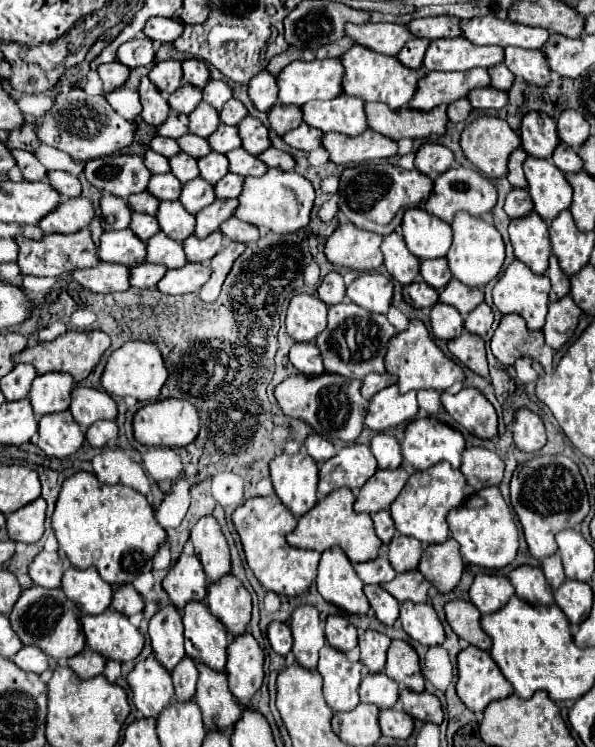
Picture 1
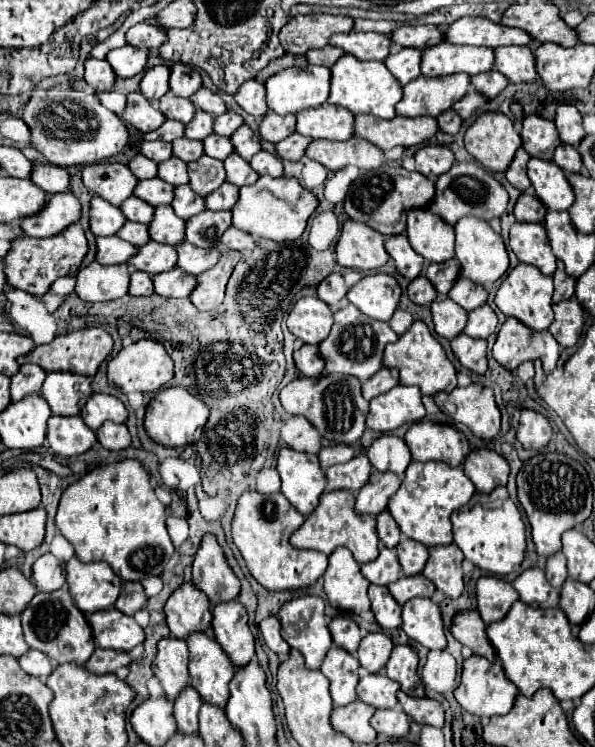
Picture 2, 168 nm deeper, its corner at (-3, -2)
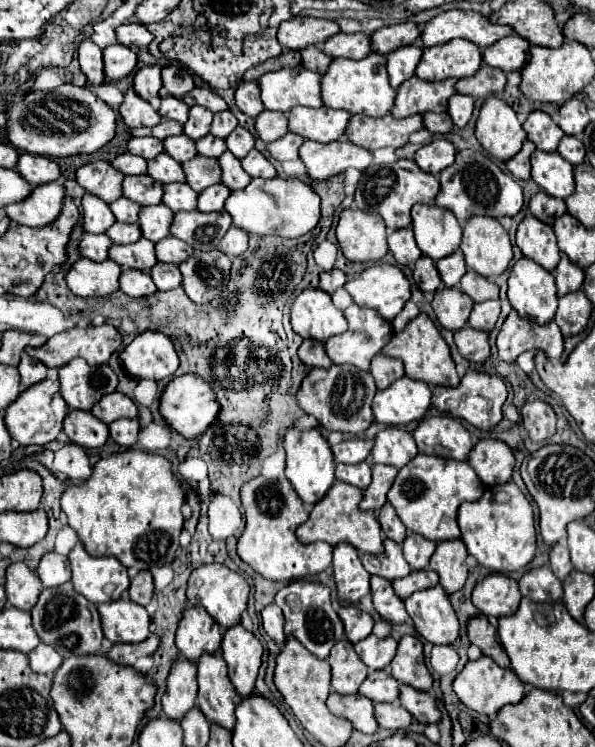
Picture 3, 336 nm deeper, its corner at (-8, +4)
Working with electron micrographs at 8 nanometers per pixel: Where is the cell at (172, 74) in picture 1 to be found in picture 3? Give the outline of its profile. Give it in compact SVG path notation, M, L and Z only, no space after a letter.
M144 66L134 74L134 90L138 96L144 100L150 100L152 96L158 96L162 88L162 78L160 78L160 66Z

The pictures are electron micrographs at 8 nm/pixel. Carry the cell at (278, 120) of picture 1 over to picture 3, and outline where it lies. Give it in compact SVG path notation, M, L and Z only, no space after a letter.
M264 110L256 118L256 132L264 142L274 142L274 140L282 138L288 132L286 114L274 112L274 110Z

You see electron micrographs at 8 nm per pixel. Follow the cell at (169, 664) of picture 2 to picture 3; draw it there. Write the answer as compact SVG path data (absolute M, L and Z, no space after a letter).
M176 658L166 680L166 692L162 696L164 714L172 720L180 720L196 702L196 664L188 658Z

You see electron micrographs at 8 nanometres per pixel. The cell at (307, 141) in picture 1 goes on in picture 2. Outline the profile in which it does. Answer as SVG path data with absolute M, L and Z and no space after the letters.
M291 134L291 136L287 136L285 140L281 140L281 142L277 142L275 144L275 148L277 148L277 156L279 158L283 158L283 160L301 160L303 156L305 156L305 148L309 146L309 138L305 138L305 136L301 136L301 134Z

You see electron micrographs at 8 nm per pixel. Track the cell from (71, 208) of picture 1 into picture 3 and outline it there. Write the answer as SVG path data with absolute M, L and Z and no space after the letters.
M50 182L34 188L24 202L10 204L4 210L10 216L10 220L16 224L42 228L58 218L64 198L66 198L64 186L58 182Z

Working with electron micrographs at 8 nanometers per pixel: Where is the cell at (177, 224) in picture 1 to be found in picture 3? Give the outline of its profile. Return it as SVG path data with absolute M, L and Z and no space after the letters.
M156 204L156 206L144 206L140 210L140 230L142 236L160 242L162 238L170 236L170 222L174 220L174 212L166 204Z

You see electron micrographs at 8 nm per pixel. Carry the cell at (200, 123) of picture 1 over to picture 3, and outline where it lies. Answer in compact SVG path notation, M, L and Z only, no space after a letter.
M192 106L190 108L190 118L184 124L184 134L190 136L192 140L204 138L210 130L210 124L212 124L212 112L202 108L202 106Z

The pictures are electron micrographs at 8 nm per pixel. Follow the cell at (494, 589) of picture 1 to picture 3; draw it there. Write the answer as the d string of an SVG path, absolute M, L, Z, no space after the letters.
M490 574L476 584L472 592L474 606L486 616L506 616L514 614L520 604L518 582L504 574Z

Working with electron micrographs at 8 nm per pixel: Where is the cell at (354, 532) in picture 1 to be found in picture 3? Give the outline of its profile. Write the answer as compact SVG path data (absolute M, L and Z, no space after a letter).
M334 482L334 486L326 492L326 496L314 504L310 518L296 530L296 538L302 544L312 544L312 542L322 540L322 542L328 542L330 546L336 546L340 542L348 542L362 554L382 552L382 530L378 524L378 514L372 510L362 512L358 508L360 500L362 500L360 488L346 484L346 482Z

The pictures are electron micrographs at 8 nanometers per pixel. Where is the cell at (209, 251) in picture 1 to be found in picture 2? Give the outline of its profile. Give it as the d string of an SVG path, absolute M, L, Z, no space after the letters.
M179 242L177 250L177 268L185 270L187 274L199 274L217 264L219 248L197 248L189 242Z

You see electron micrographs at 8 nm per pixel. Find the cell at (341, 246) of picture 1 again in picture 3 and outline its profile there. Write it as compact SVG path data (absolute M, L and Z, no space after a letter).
M342 210L336 228L338 244L350 262L376 262L386 256L386 226L378 214Z

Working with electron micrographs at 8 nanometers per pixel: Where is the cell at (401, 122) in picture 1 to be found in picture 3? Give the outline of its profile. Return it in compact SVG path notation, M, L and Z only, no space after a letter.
M354 114L346 128L346 136L350 142L374 152L384 146L402 148L404 144L408 144L410 134L418 130L422 130L420 114L410 118L394 118L392 114L384 118L362 118Z

